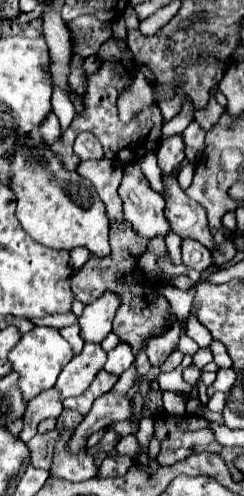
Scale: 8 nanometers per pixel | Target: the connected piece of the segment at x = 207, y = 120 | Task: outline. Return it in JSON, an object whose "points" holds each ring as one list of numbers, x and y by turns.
{"points":[[217,86,210,90,210,100,204,110,195,111,194,119,206,132,209,131,218,122,221,114,225,110,224,107,220,106,214,98,213,91,217,90]]}

